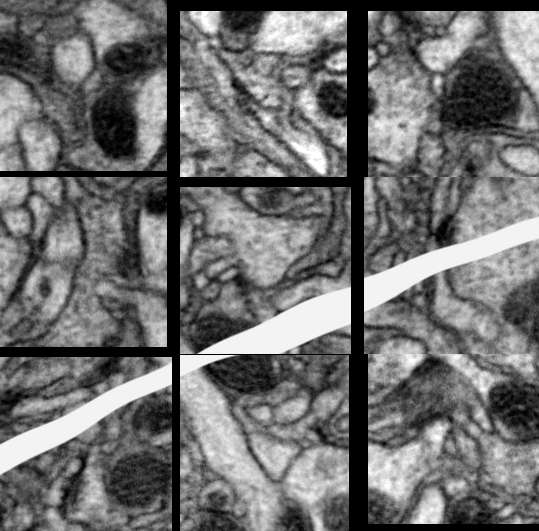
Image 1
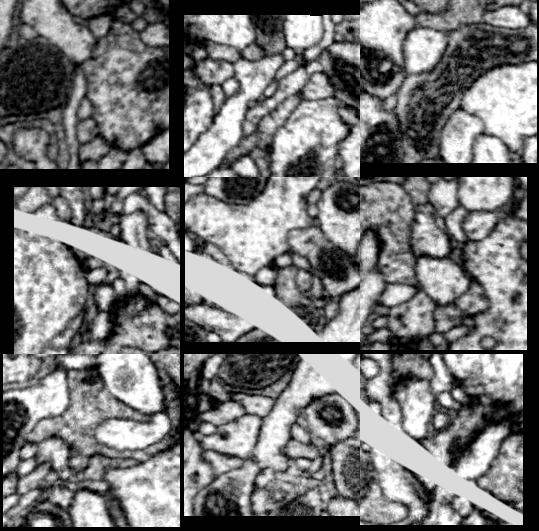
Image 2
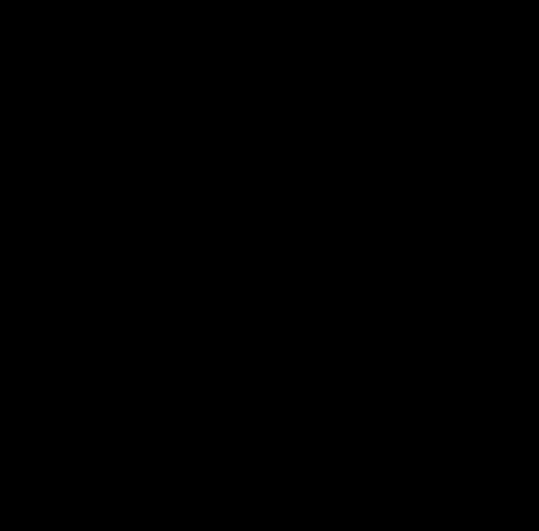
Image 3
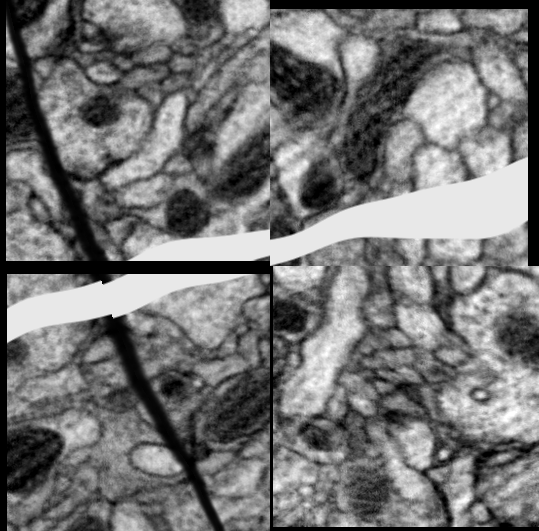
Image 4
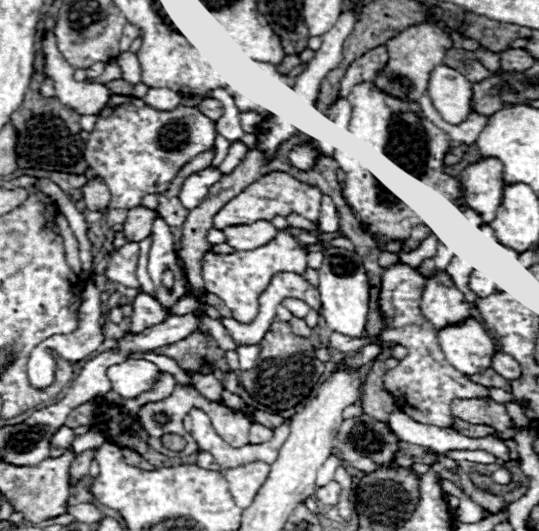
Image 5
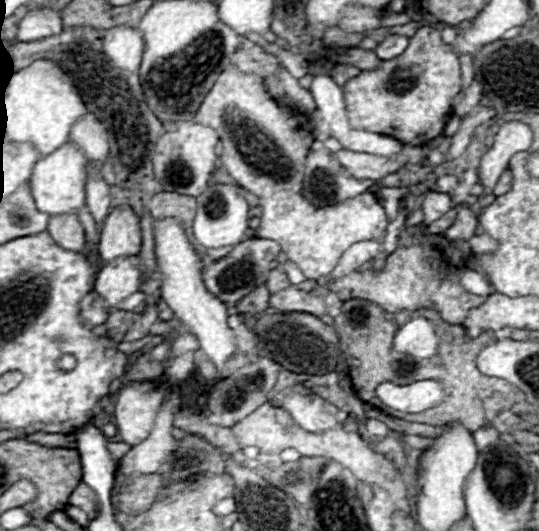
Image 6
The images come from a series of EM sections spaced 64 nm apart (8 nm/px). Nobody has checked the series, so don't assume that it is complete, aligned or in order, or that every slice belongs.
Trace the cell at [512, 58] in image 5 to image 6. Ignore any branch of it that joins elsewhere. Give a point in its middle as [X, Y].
[39, 23]

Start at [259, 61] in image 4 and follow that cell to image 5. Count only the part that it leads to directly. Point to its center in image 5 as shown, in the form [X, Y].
[364, 70]

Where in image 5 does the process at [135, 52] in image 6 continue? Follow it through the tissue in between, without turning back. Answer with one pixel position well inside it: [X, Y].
[449, 90]

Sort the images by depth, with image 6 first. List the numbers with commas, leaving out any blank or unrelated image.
6, 4, 2, 1, 5

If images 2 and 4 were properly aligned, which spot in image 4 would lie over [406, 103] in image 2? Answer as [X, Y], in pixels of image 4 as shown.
[348, 122]

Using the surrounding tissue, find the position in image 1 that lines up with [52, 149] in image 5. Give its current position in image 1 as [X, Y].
[472, 106]

